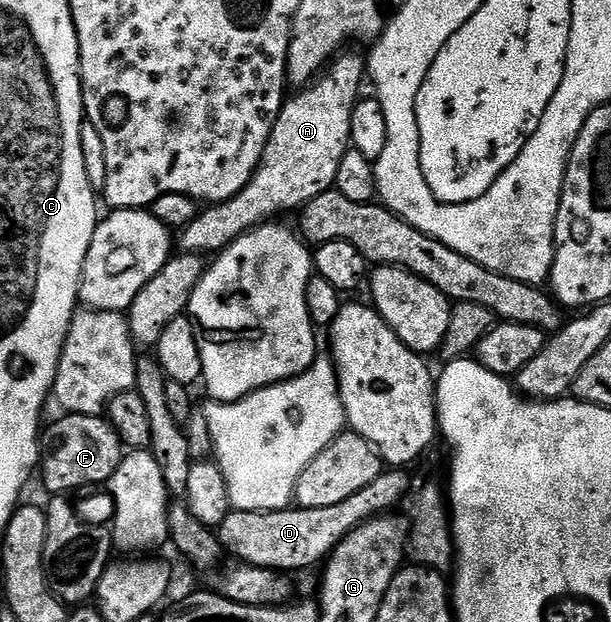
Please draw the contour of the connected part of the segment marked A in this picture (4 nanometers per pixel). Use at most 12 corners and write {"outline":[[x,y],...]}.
{"outline":[[366,57],[286,99],[251,182],[180,229],[220,254],[336,185]]}

